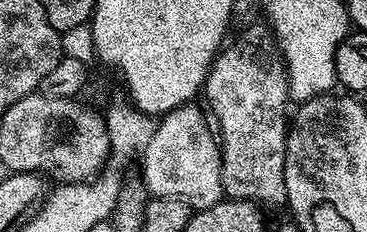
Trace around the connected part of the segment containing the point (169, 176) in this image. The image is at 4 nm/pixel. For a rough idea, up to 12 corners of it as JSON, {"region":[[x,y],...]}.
{"region":[[197,105],[153,128],[139,171],[150,196],[221,202],[221,144]]}

